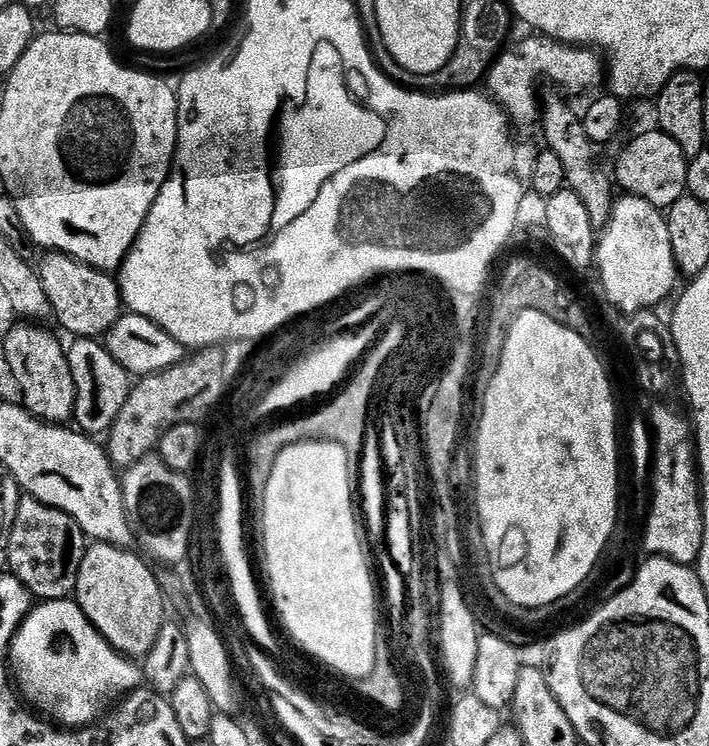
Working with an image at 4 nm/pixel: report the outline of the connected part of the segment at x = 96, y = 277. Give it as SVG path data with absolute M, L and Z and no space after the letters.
M45 251L38 260L42 288L49 298L55 322L61 324L72 338L103 337L119 322L125 307L115 275L91 268L64 252Z

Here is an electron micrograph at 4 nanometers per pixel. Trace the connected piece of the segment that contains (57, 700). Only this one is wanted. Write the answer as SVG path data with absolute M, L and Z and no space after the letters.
M72 598L45 600L33 607L13 635L10 672L23 699L33 709L41 713L48 712L44 713L47 719L65 730L86 728L90 724L97 723L113 705L137 691L142 684L141 665L114 650L110 642L106 642L106 638L102 638L100 631L88 621L80 605Z

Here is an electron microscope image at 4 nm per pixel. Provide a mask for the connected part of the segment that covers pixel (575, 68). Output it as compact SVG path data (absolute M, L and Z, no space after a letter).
M532 34L529 40L514 44L497 56L496 63L488 69L486 77L486 85L488 84L489 88L487 91L491 99L504 109L513 125L517 124L520 128L537 127L541 119L542 105L541 97L536 97L536 87L539 86L540 79L553 80L558 86L557 89L565 88L568 92L595 93L595 88L603 80L605 83L606 64L599 51L566 44L563 40L554 40L543 34Z

